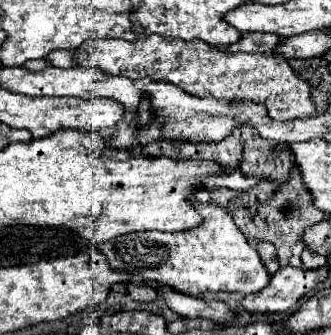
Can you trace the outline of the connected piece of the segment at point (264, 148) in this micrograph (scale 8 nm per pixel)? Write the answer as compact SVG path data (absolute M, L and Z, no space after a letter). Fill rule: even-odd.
M245 125L241 127L241 139L243 139L243 157L239 171L247 177L259 177L259 179L269 179L275 185L287 185L289 183L289 173L291 173L291 155L289 151L275 153L273 147L275 143L269 143L257 133Z

